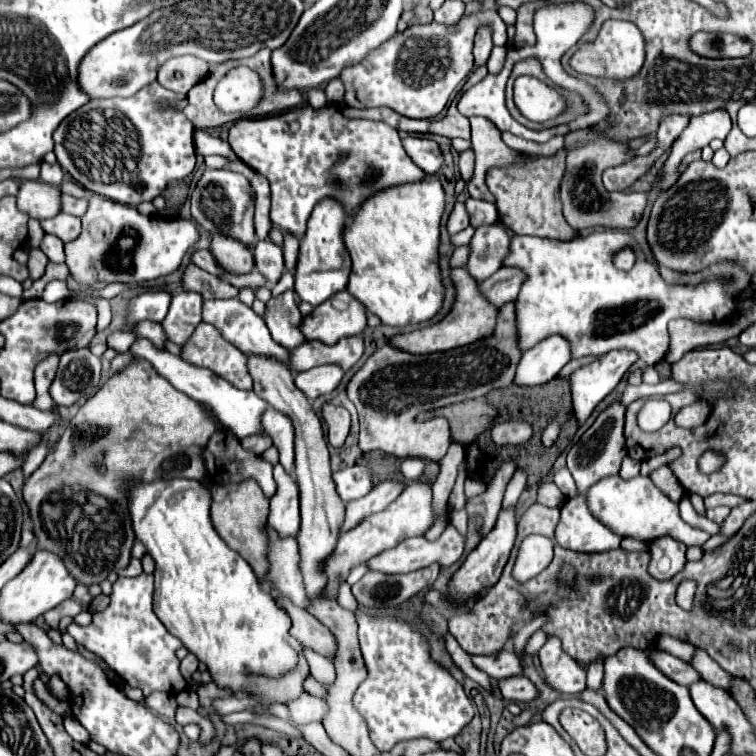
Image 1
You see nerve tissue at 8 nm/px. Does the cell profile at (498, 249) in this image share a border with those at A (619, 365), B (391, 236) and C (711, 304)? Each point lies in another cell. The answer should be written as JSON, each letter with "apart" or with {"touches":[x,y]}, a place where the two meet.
{"A":"apart","B":"apart","C":{"touches":[509,253]}}

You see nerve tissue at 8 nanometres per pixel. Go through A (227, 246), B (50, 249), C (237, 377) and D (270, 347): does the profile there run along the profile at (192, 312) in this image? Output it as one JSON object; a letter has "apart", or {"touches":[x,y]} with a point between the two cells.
{"A":"apart","B":"apart","C":{"touches":[191,335]},"D":{"touches":[202,310]}}

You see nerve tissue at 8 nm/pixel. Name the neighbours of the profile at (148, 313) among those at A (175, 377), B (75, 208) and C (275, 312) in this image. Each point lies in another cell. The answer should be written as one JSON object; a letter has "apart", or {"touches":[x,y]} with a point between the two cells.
{"A":"apart","B":"apart","C":"apart"}

